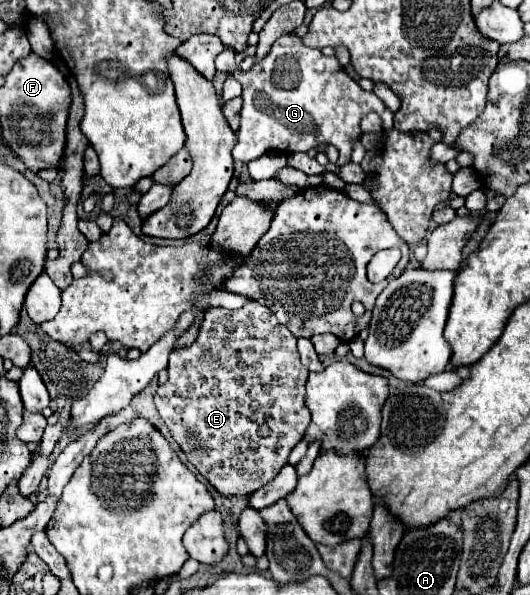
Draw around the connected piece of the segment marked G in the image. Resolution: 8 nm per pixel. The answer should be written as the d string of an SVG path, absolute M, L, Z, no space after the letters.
M289 32L277 38L269 50L269 54L259 60L251 70L235 70L233 76L243 86L243 108L241 108L241 128L237 132L237 144L233 148L233 158L239 162L251 162L261 158L267 152L307 152L319 144L333 144L341 152L341 164L351 162L353 144L361 138L361 118L367 112L377 112L383 118L383 126L387 130L393 128L393 112L385 108L385 104L373 94L365 92L339 64L337 58L325 56L319 48L307 46L297 34Z

